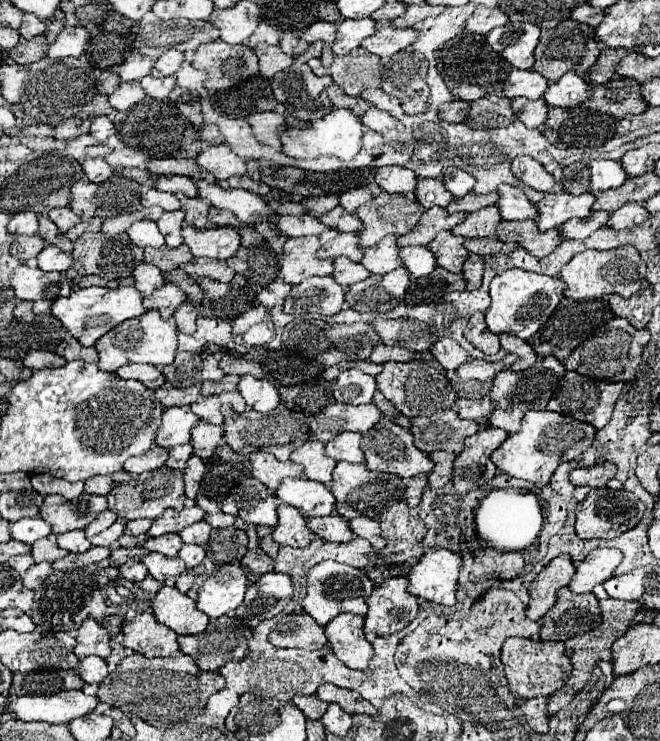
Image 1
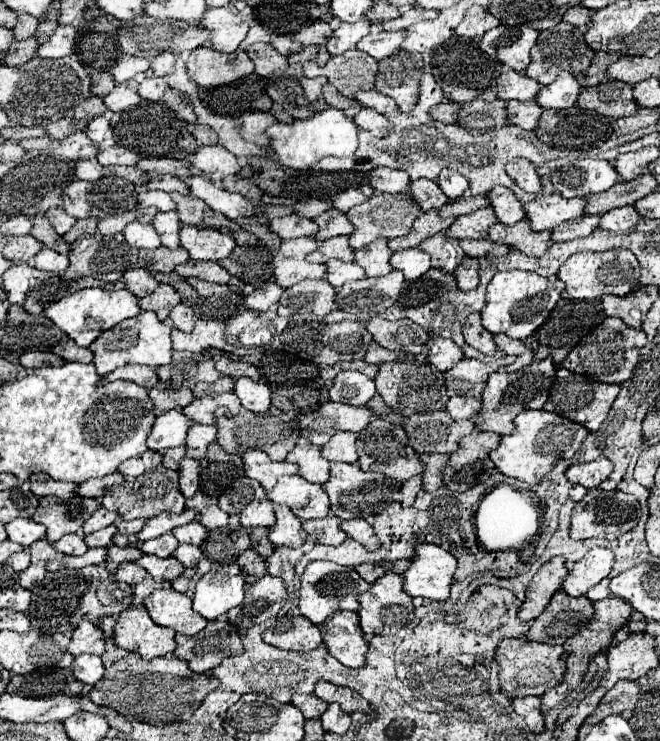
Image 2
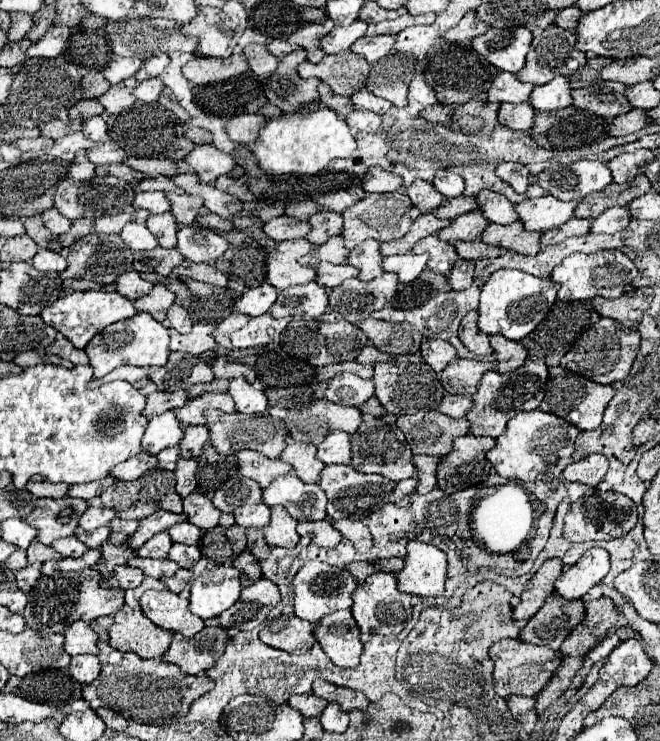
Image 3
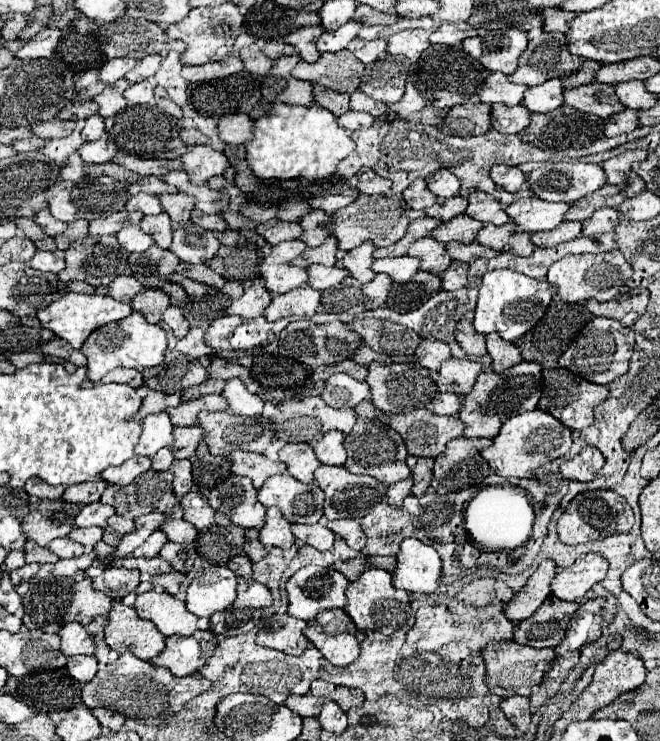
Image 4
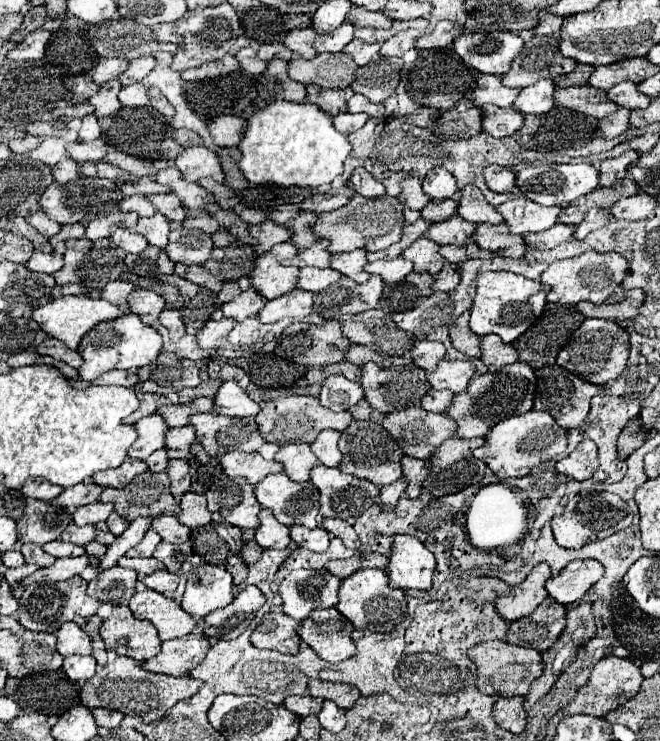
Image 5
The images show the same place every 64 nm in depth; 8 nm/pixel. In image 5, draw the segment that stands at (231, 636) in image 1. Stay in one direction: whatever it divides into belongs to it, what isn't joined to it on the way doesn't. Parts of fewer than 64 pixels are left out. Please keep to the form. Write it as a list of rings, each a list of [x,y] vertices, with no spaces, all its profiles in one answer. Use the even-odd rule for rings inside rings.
[[[192,632],[182,638],[162,642],[158,656],[144,662],[144,668],[150,672],[162,672],[168,676],[186,676],[194,666],[202,664],[210,640],[202,632]]]

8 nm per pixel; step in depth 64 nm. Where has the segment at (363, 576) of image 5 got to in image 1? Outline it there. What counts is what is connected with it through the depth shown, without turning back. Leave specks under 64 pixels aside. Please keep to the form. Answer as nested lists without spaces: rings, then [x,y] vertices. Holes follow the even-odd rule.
[[[388,578],[366,598],[368,614],[364,632],[374,636],[390,636],[408,626],[418,614],[418,598],[408,592],[408,578]]]

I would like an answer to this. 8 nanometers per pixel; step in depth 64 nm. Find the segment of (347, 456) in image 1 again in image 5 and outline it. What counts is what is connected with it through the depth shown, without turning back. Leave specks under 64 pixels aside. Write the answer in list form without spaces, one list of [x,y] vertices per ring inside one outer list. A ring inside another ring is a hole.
[[[322,430],[312,444],[312,452],[324,466],[338,466],[342,460],[342,452],[338,450],[340,432],[338,430]]]

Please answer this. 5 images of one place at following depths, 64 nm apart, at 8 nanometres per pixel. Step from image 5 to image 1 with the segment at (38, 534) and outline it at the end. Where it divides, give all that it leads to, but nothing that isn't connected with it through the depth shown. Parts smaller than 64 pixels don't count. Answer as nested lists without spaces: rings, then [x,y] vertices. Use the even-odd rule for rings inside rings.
[[[84,492],[76,500],[62,496],[46,496],[40,516],[52,524],[54,534],[86,528],[102,510],[108,508],[106,496]]]

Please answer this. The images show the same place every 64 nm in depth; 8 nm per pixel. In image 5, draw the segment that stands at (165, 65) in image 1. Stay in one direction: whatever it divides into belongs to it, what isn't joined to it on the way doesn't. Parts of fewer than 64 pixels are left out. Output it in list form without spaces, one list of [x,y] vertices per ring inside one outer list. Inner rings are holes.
[[[142,56],[142,58],[138,58],[138,60],[132,60],[130,66],[128,66],[128,70],[122,72],[118,80],[120,80],[124,86],[134,84],[134,82],[142,82],[142,80],[154,70],[154,66],[156,66],[156,58],[154,58],[154,56]]]

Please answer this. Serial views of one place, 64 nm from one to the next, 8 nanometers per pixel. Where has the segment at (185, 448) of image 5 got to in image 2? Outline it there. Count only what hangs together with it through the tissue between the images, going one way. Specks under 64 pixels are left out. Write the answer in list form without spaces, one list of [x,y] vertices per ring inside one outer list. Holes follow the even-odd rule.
[[[194,424],[188,430],[188,438],[186,438],[186,448],[188,448],[188,456],[190,458],[204,458],[208,446],[216,442],[216,426],[204,426],[204,424]]]

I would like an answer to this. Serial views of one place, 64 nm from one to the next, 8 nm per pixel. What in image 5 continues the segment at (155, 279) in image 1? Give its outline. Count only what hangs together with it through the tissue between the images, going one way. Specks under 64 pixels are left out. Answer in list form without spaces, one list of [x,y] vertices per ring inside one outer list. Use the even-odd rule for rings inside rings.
[[[114,280],[114,282],[110,282],[110,284],[106,284],[102,288],[102,298],[110,300],[116,306],[122,306],[122,304],[126,304],[132,290],[136,290],[134,282],[130,282],[130,280]]]

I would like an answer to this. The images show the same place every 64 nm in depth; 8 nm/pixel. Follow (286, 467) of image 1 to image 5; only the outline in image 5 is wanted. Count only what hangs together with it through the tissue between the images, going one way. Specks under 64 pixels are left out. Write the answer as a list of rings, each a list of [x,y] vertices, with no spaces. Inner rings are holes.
[[[228,452],[220,458],[220,464],[224,468],[224,472],[230,478],[242,476],[246,478],[252,486],[256,486],[262,478],[266,478],[268,474],[276,474],[282,472],[282,464],[276,460],[264,460],[258,452],[246,454],[246,452]]]

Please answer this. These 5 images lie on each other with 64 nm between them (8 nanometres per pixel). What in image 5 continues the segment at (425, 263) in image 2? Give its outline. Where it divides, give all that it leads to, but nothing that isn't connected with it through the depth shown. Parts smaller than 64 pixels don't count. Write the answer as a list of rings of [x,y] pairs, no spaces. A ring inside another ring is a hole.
[[[394,258],[394,260],[376,260],[366,266],[366,272],[378,274],[384,278],[384,282],[402,282],[410,272],[414,264],[406,258]]]

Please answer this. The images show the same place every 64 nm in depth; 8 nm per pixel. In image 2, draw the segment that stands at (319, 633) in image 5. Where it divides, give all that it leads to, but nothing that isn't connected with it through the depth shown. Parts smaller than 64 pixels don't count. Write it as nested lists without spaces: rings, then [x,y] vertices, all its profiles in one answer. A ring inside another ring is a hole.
[[[336,612],[322,626],[322,640],[328,652],[348,668],[362,668],[366,664],[368,642],[358,626],[358,612]]]

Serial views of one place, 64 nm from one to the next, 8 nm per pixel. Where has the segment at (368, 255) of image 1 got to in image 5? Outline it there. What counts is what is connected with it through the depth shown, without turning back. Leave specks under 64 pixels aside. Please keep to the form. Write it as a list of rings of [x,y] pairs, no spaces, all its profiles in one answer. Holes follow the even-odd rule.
[[[354,250],[354,252],[344,252],[344,254],[334,254],[332,256],[332,264],[330,268],[342,272],[344,276],[356,280],[358,284],[366,282],[370,278],[370,274],[364,270],[364,266],[368,264],[366,260],[366,250]]]

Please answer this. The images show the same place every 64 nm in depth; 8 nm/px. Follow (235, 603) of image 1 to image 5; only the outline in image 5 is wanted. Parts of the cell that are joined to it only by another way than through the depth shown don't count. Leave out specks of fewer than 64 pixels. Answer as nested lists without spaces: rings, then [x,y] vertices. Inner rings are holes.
[[[202,564],[186,582],[182,608],[194,618],[204,618],[214,610],[226,608],[234,600],[232,586],[234,584],[226,568]]]

